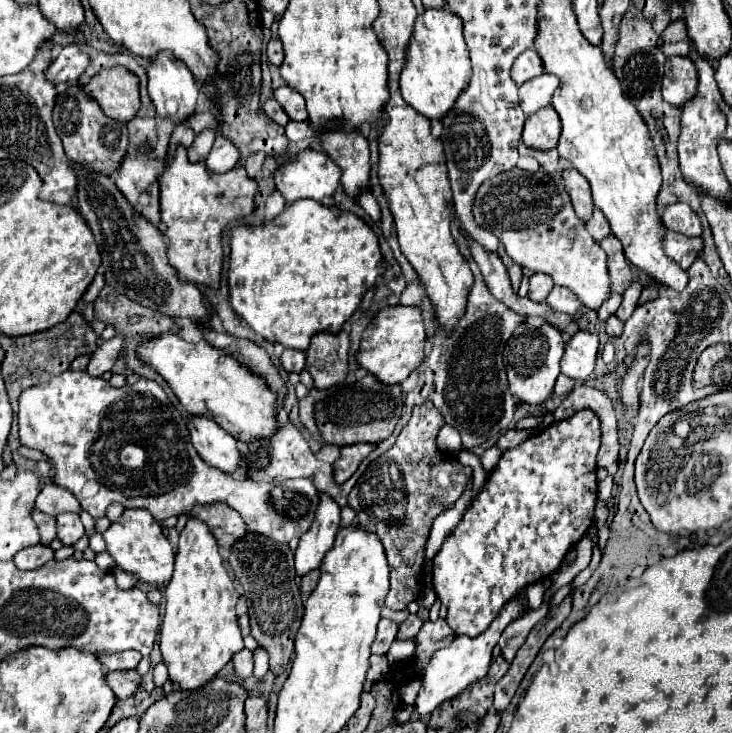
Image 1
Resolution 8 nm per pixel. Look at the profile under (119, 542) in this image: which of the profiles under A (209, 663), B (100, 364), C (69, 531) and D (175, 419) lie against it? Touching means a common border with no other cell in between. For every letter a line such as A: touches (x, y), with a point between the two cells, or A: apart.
A: touches (173, 567)
B: apart
C: apart
D: touches (147, 511)

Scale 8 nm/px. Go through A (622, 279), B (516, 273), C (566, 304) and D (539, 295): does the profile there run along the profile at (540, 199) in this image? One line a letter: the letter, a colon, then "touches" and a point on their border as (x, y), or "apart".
A: touches (607, 265)
B: touches (511, 258)
C: touches (571, 291)
D: touches (546, 274)

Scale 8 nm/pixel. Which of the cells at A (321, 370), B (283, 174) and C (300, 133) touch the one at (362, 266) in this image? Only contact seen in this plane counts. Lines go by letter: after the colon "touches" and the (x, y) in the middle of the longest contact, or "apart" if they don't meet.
A: touches (310, 341)
B: touches (304, 198)
C: apart

